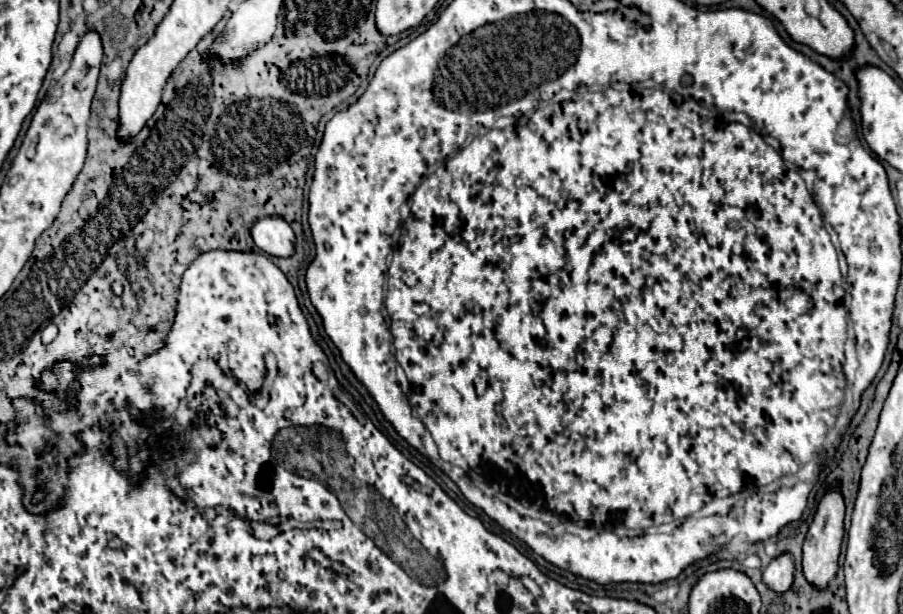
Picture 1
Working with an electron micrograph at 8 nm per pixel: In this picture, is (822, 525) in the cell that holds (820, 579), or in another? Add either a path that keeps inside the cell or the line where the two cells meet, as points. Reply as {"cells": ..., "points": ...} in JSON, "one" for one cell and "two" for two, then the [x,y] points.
{"cells":"one","points":[[821,552]]}

